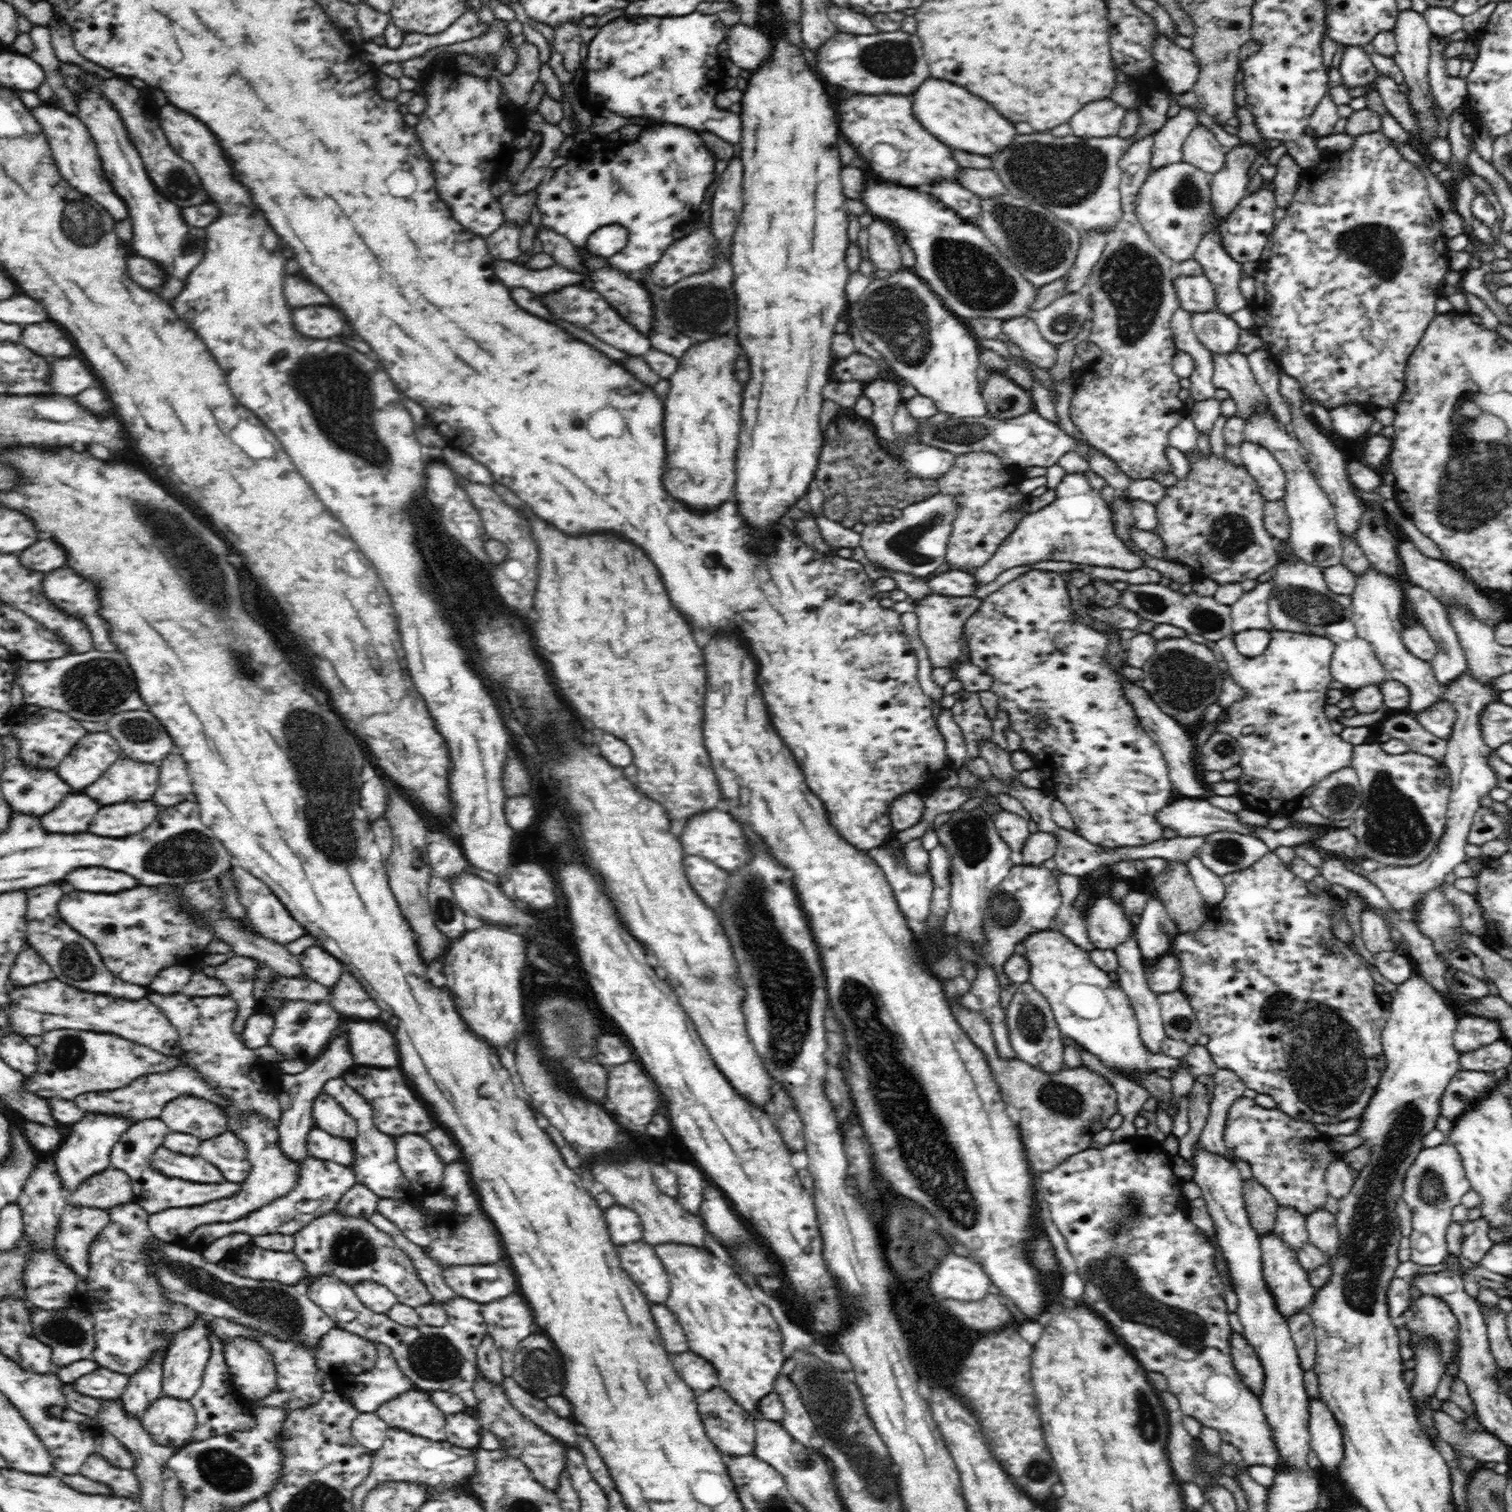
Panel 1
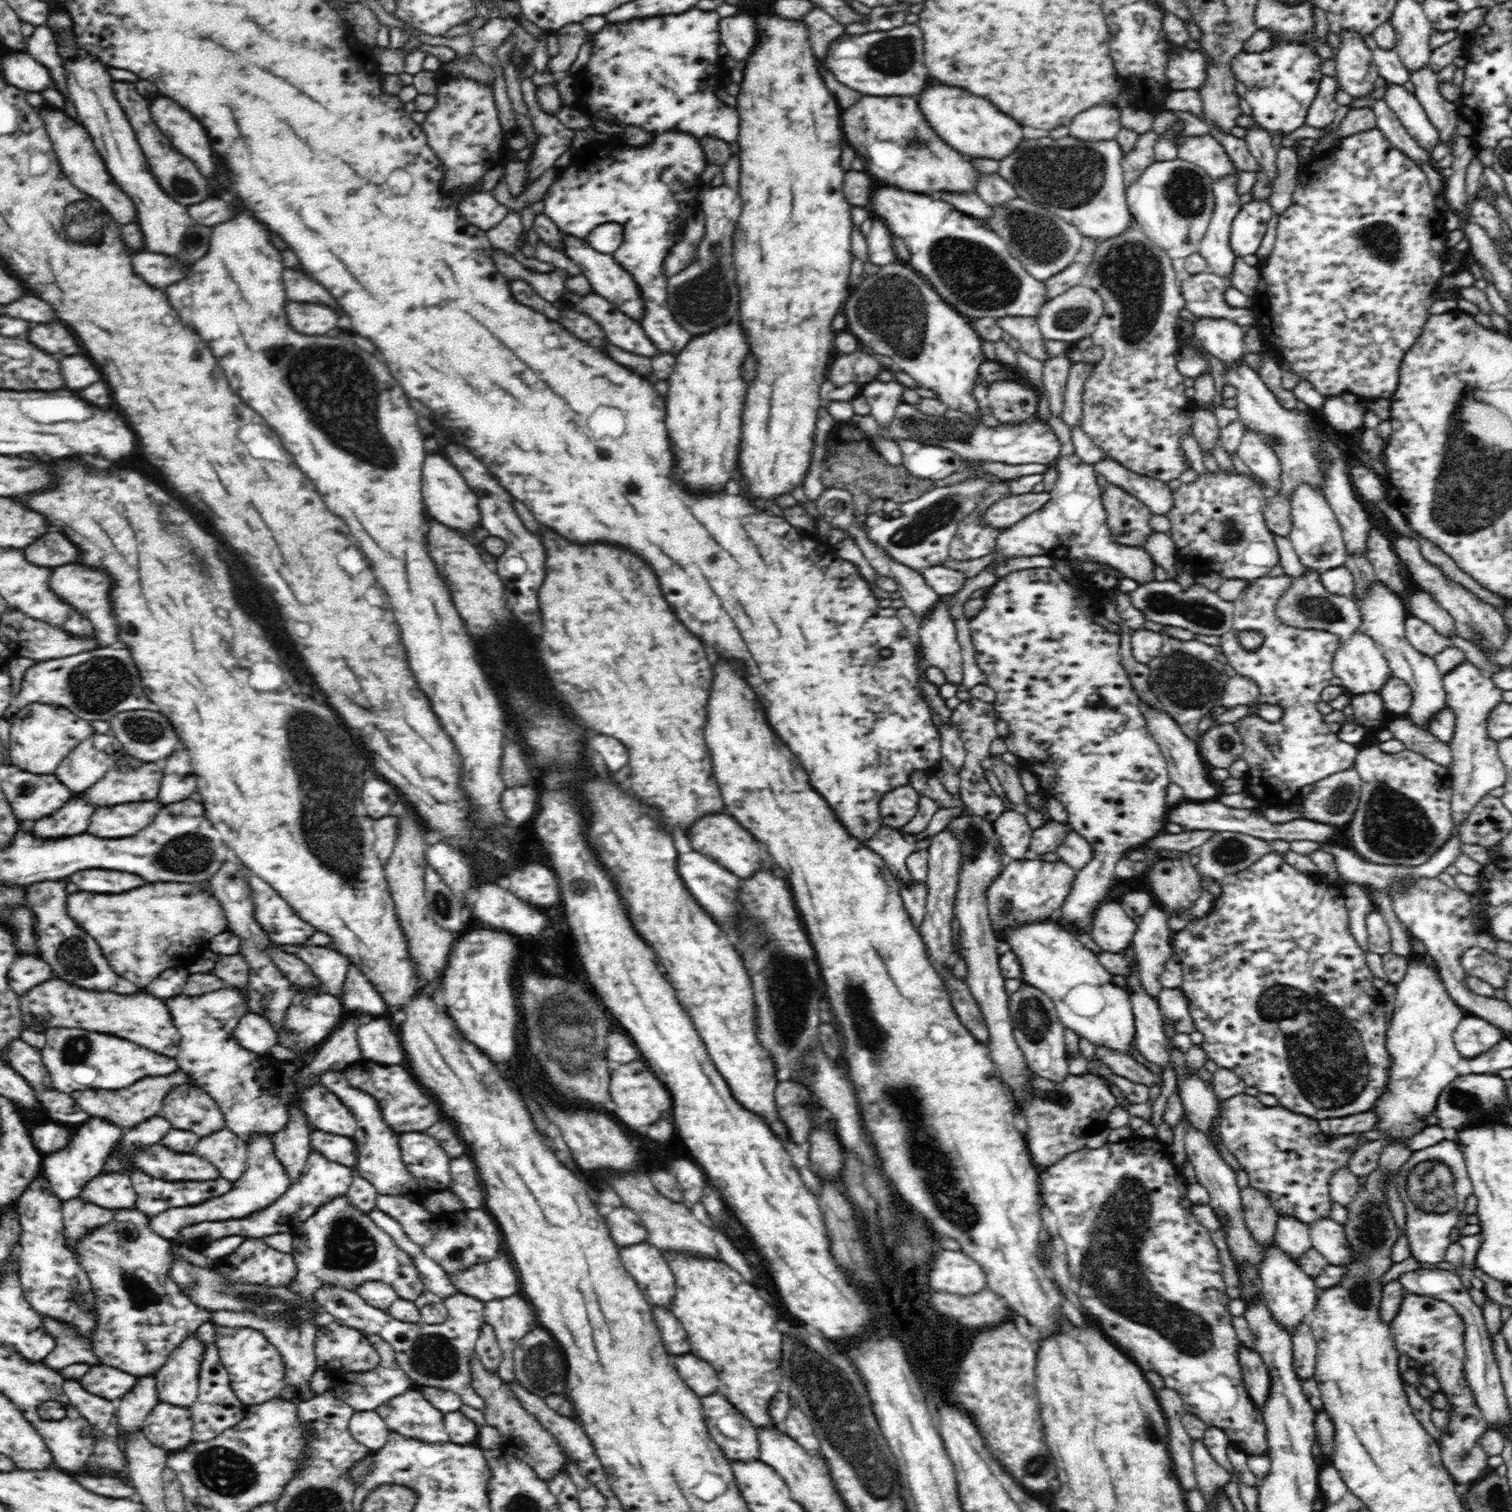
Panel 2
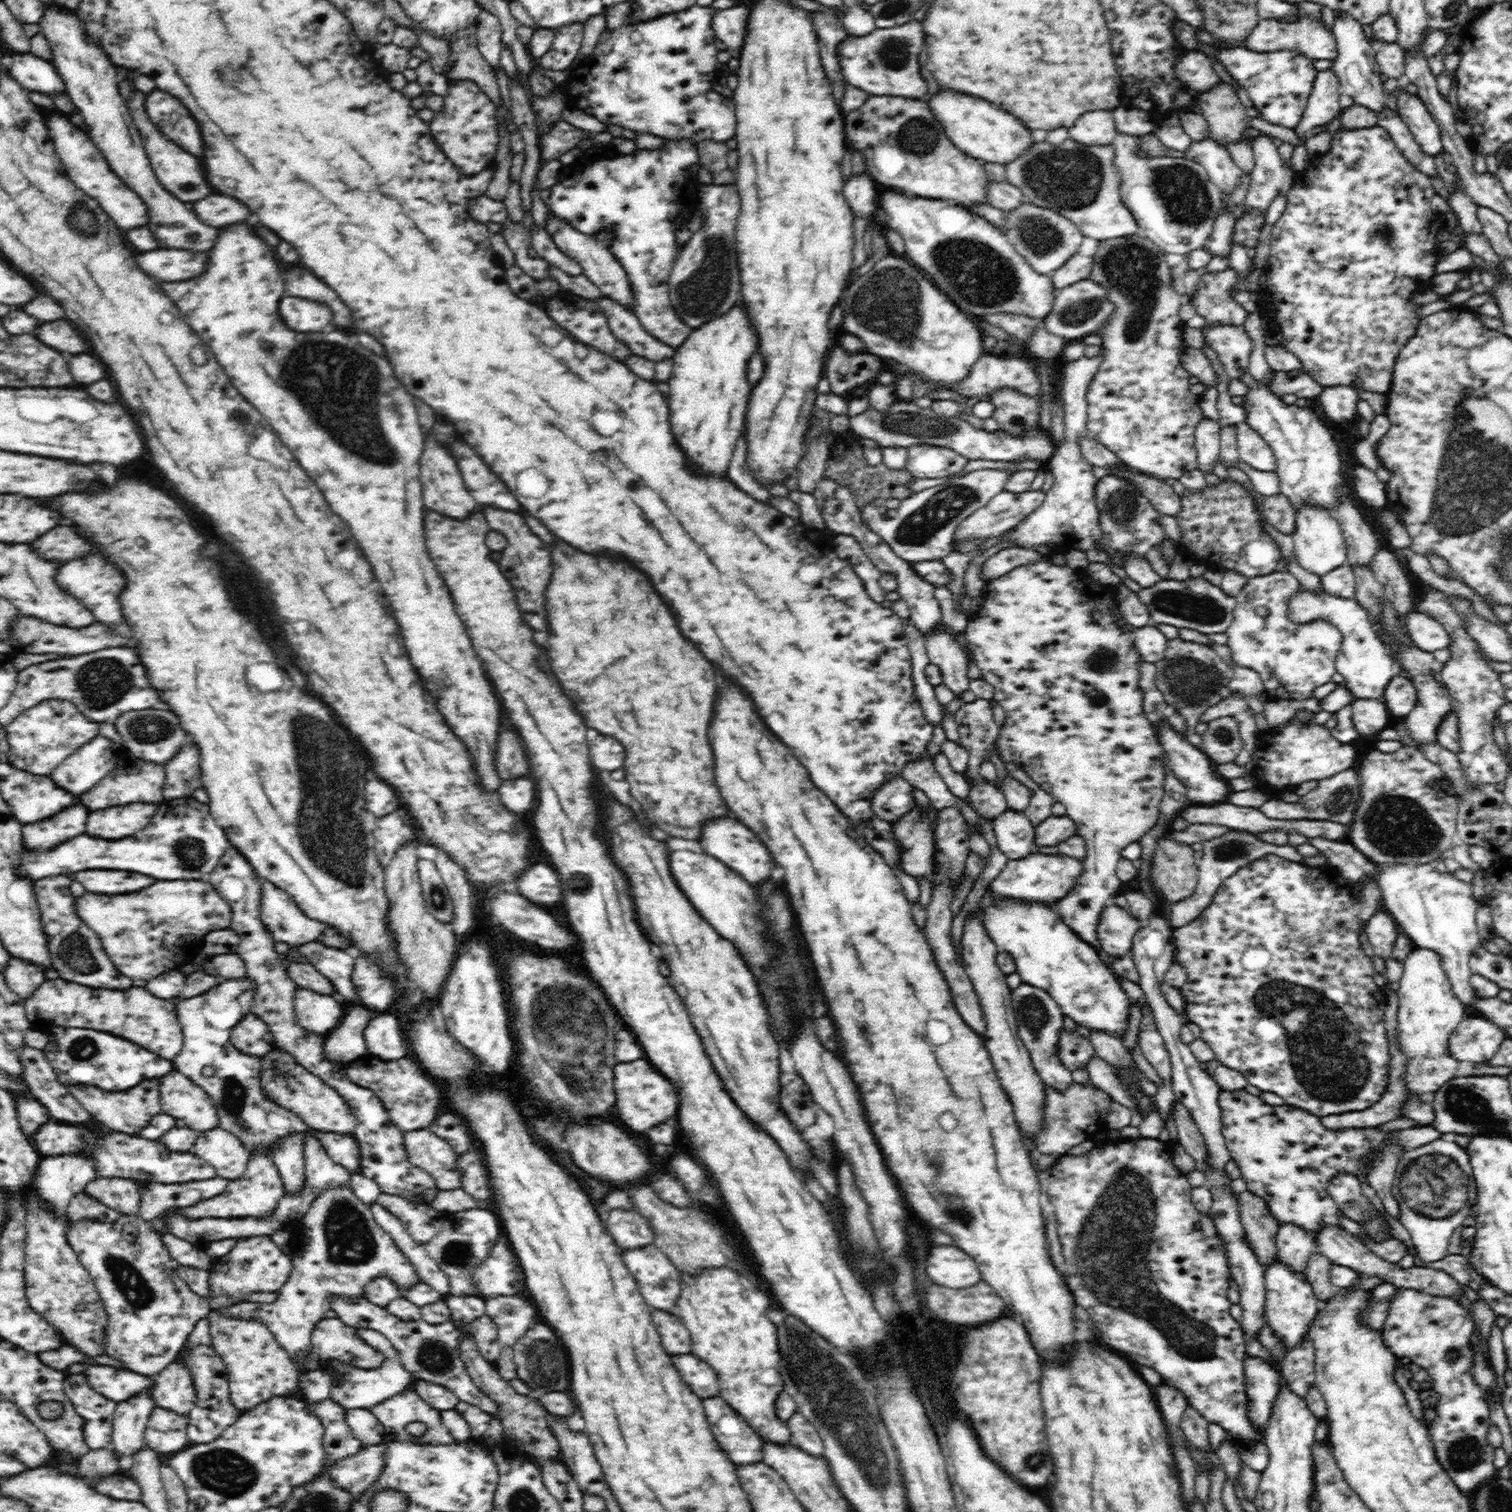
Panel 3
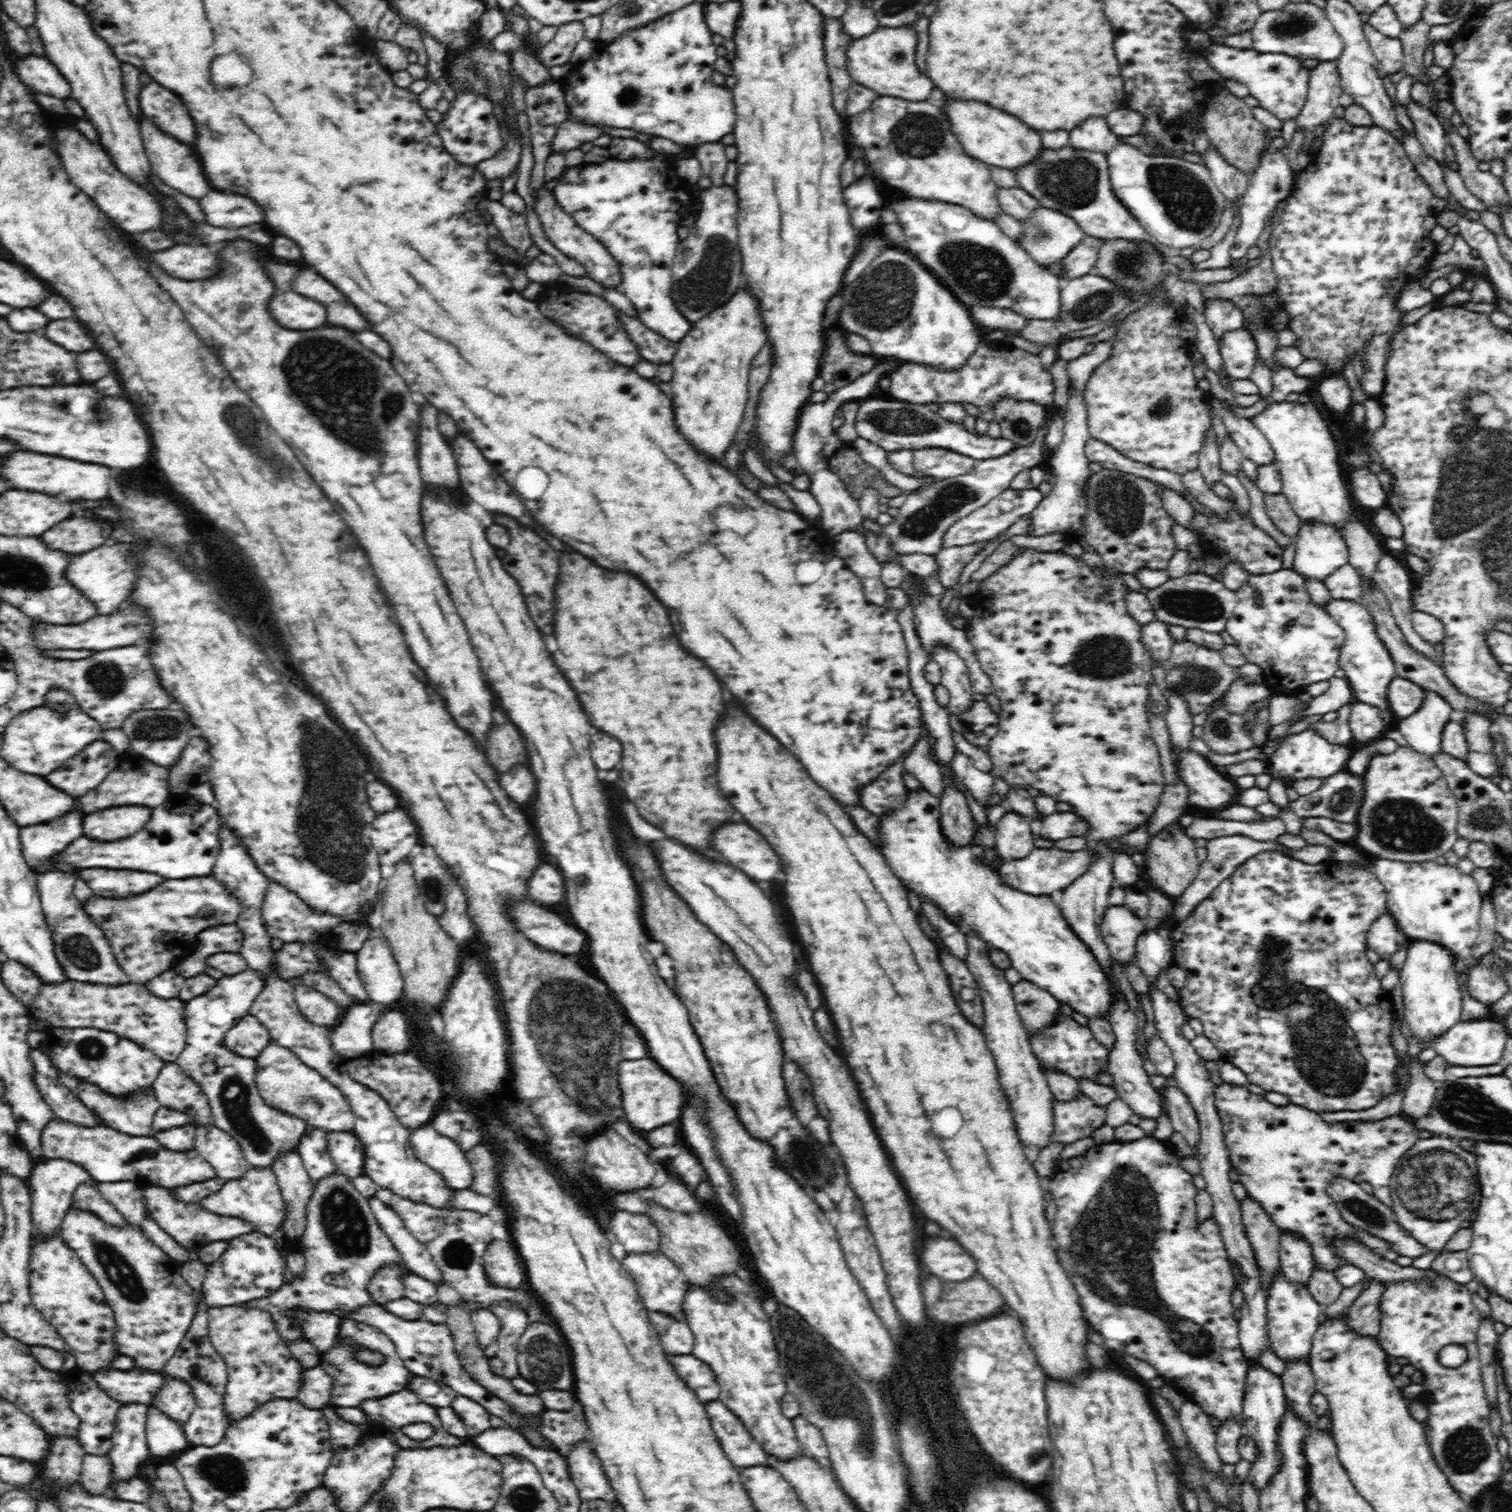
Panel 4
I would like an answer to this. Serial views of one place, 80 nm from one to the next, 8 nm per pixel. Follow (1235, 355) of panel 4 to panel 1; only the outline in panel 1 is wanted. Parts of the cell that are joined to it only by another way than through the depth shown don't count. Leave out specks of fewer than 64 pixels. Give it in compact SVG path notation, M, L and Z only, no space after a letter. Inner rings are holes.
M1220 311L1191 313L1191 325L1200 342L1212 354L1228 354L1237 350L1240 327Z

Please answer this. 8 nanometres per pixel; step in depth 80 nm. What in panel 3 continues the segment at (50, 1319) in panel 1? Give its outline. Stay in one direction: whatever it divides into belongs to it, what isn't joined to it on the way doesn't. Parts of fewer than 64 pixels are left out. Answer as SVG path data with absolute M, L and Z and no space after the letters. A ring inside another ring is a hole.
M65 1340L60 1345L60 1348L46 1350L46 1352L41 1352L37 1356L44 1365L63 1372L68 1370L69 1366L74 1363L83 1363L86 1366L107 1365L116 1367L117 1369L124 1368L122 1362L116 1360L116 1358L112 1358L112 1356L106 1356L106 1354L94 1357L84 1355L84 1353L80 1352L80 1349L76 1349L76 1347L65 1342Z

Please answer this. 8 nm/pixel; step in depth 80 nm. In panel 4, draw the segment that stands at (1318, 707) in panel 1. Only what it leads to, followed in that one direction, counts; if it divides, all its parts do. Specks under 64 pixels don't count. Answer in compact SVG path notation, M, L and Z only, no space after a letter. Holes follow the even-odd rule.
M1280 569L1270 574L1251 574L1236 591L1238 597L1226 632L1234 638L1242 656L1260 666L1267 685L1272 692L1297 694L1314 682L1328 681L1339 668L1339 656L1345 646L1344 629L1310 597L1310 590L1303 578L1294 569ZM1308 729L1300 732L1300 734L1290 734L1290 736L1286 736L1277 750L1270 754L1266 762L1271 765L1272 770L1274 770L1272 777L1276 780L1283 781L1284 778L1289 778L1289 780L1294 781L1302 780L1302 778L1325 779L1337 772L1344 771L1346 769L1346 762L1348 762L1350 756L1350 750L1345 745L1331 743L1326 737L1322 737L1320 733Z

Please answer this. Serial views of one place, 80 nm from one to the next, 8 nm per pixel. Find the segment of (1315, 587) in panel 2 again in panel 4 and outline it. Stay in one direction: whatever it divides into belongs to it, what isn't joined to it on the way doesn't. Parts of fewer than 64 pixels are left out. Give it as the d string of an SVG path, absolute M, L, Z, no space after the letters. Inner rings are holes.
M1332 599L1322 607L1344 629L1345 646L1339 656L1339 668L1344 670L1355 700L1376 706L1380 709L1380 713L1384 712L1385 716L1382 719L1386 730L1389 730L1394 715L1389 708L1387 692L1390 682L1396 676L1396 665L1386 645L1379 639L1372 615L1358 601Z

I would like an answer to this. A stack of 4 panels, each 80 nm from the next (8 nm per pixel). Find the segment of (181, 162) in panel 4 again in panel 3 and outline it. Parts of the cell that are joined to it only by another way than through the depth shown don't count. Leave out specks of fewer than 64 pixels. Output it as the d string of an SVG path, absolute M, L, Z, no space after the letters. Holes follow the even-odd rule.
M120 78L118 81L120 96L124 103L128 106L131 116L134 121L134 126L139 130L143 145L148 155L151 167L155 172L159 183L178 200L182 202L196 202L202 200L210 194L210 186L204 178L204 166L200 166L200 160L196 160L192 154L178 148L174 142L170 142L166 135L150 120L146 113L146 93L138 91L133 84L133 81L126 78Z

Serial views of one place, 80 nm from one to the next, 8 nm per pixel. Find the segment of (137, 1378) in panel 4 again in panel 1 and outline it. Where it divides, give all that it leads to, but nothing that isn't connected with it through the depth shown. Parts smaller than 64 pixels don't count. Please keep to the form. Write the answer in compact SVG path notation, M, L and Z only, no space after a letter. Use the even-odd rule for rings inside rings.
M99 1366L94 1372L81 1376L71 1385L78 1394L91 1396L96 1399L104 1399L104 1401L114 1401L114 1399L120 1398L128 1383L128 1375Z

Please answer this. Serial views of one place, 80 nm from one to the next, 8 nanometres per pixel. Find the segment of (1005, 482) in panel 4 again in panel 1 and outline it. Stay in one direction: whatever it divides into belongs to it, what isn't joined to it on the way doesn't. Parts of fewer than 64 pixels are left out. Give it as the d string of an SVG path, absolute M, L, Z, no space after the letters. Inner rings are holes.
M938 493L902 510L902 516L890 522L874 522L858 527L861 533L859 546L872 566L885 568L887 572L903 572L925 578L945 561L952 522L960 512L954 495Z

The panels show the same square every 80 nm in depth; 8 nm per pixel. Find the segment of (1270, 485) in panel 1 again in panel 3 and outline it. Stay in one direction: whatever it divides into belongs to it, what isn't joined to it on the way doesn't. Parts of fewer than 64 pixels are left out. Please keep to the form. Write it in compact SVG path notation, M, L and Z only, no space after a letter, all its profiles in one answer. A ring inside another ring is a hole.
M1245 421L1234 424L1234 427L1238 433L1236 440L1240 459L1254 470L1276 472L1277 462L1274 452L1264 439Z

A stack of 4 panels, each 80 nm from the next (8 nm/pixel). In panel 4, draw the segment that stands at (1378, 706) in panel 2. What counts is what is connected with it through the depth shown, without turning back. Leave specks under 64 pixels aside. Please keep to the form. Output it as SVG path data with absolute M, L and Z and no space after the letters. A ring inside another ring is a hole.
M1354 700L1351 704L1349 726L1352 738L1356 745L1363 746L1381 738L1386 732L1386 725L1383 722L1385 713L1368 703Z

